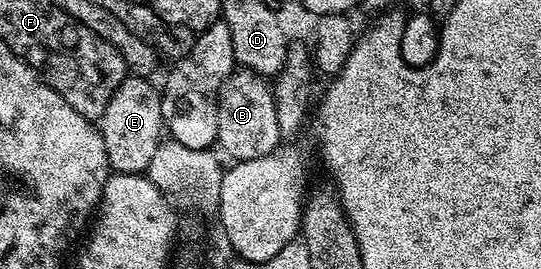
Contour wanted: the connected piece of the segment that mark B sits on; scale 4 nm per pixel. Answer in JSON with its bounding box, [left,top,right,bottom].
[216,70,281,163]

